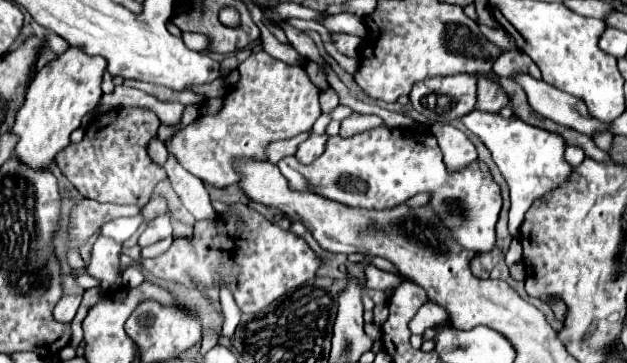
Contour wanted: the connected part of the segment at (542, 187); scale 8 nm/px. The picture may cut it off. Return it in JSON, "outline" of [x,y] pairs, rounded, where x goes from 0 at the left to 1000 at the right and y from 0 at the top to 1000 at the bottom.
{"outline":[[[751,306],[738,322],[738,344],[761,372],[770,399],[786,427],[796,471],[802,477],[812,521],[815,521],[815,581],[810,587],[810,631],[815,653],[829,647],[831,614],[836,609],[841,576],[853,548],[876,532],[879,521],[892,515],[907,482],[911,455],[898,438],[901,388],[876,361],[860,350],[847,350],[831,328],[805,328],[796,311],[774,311],[774,306]]]}

